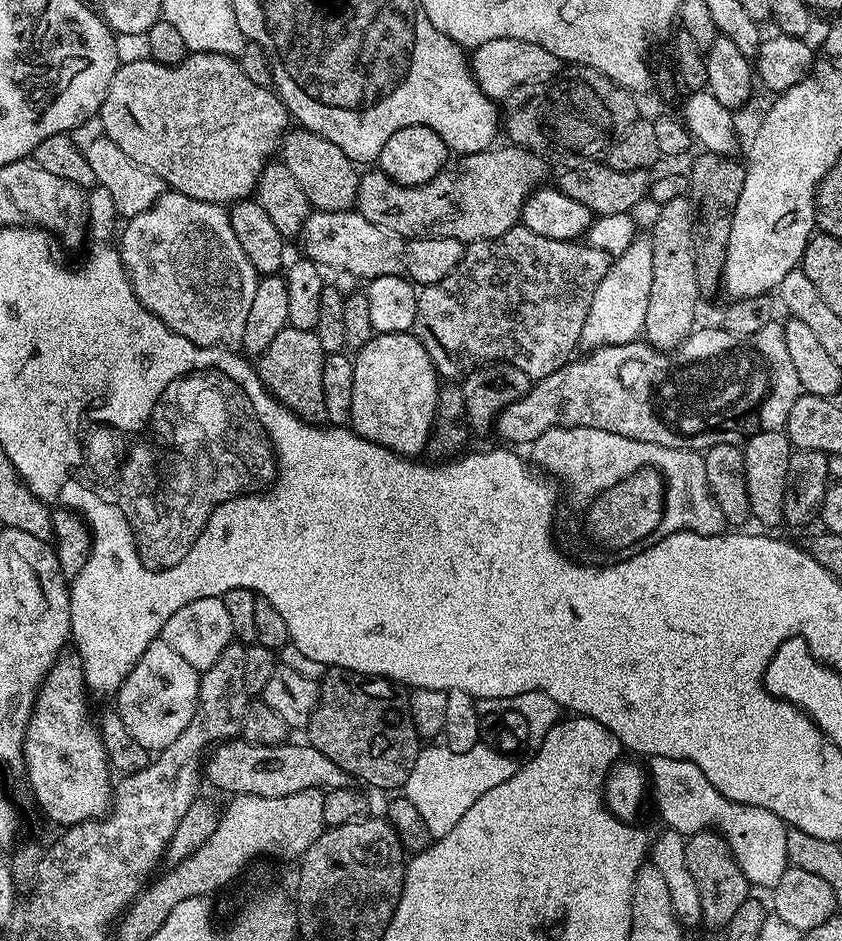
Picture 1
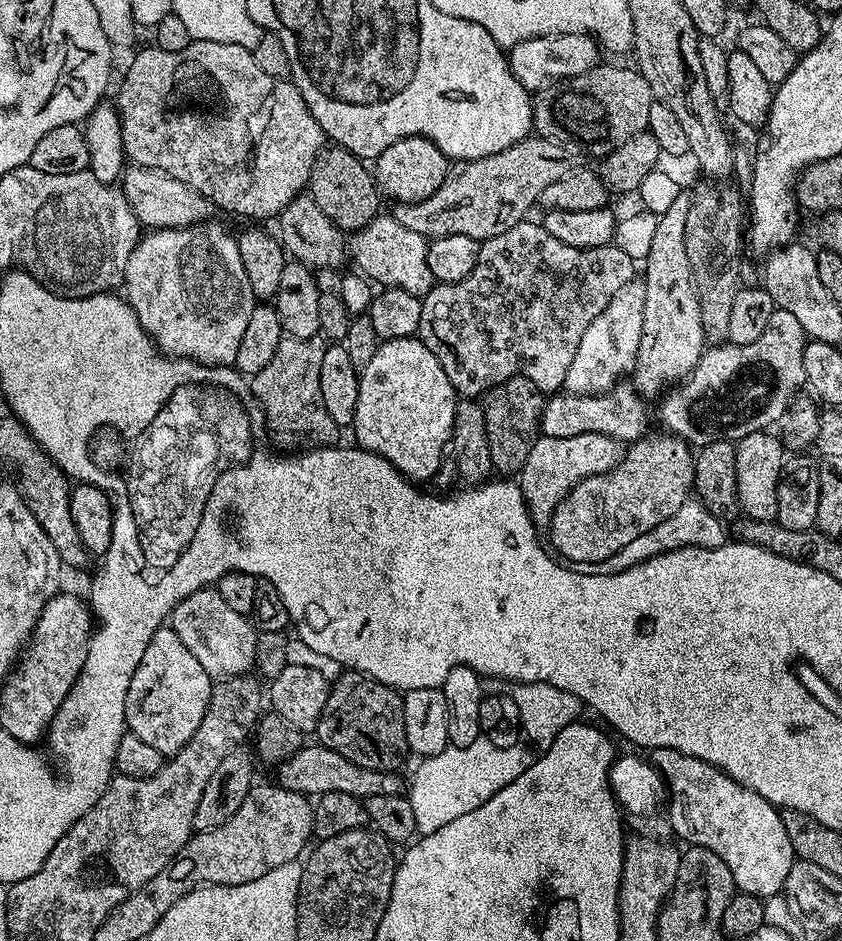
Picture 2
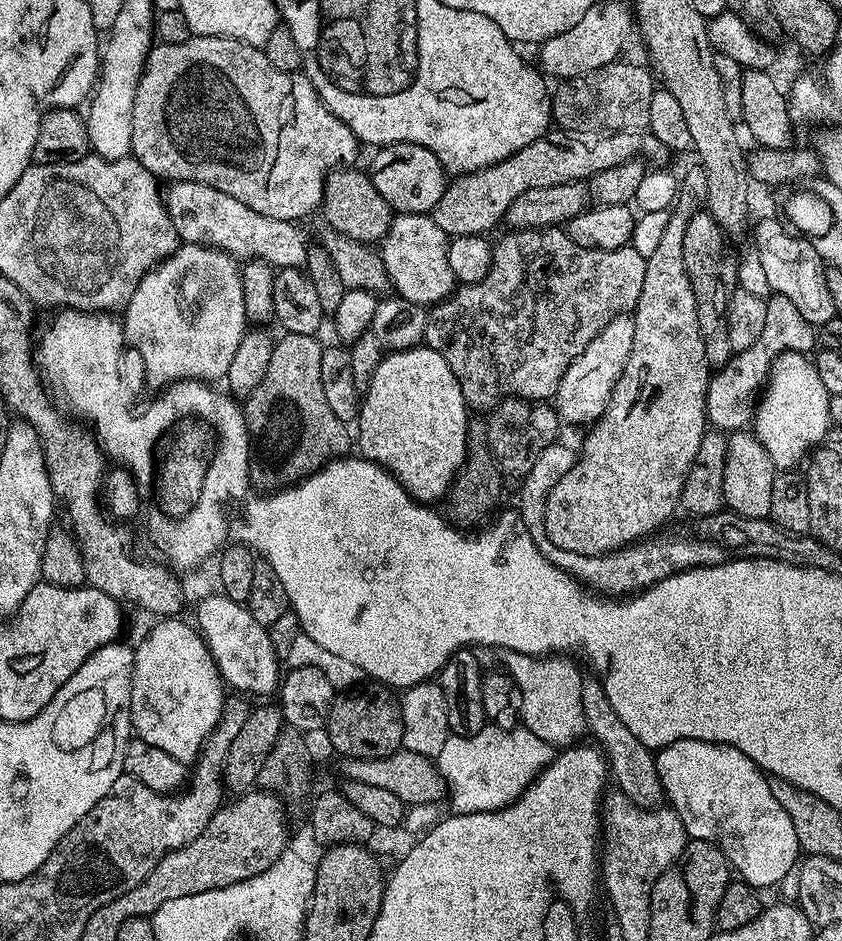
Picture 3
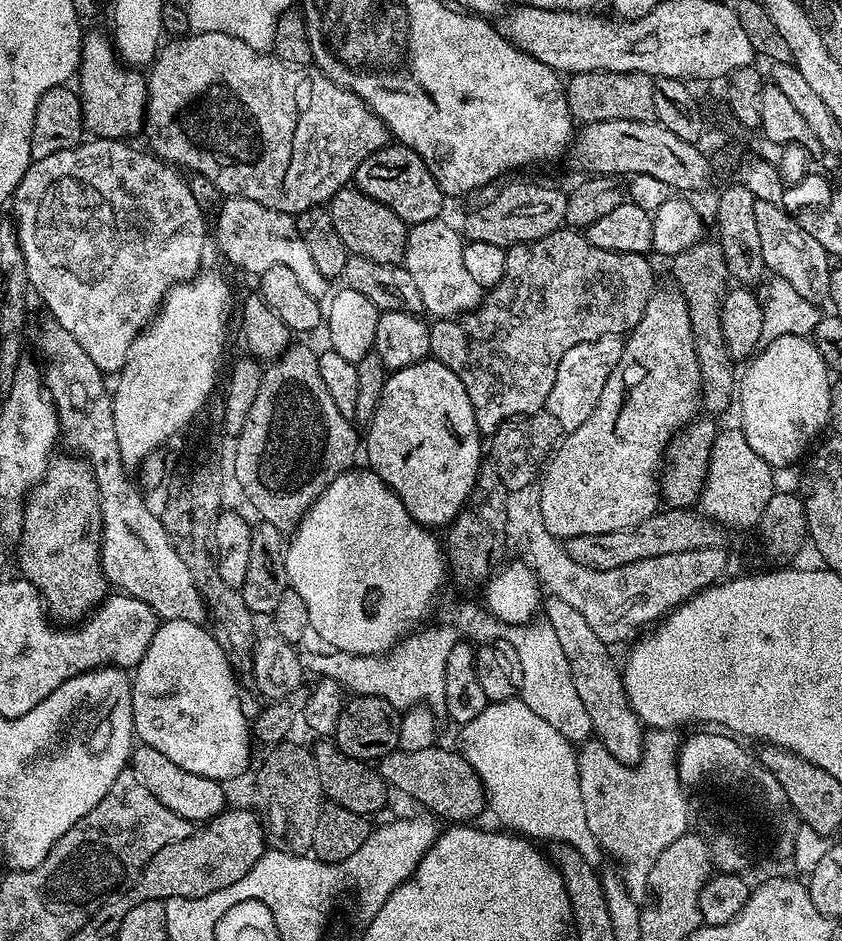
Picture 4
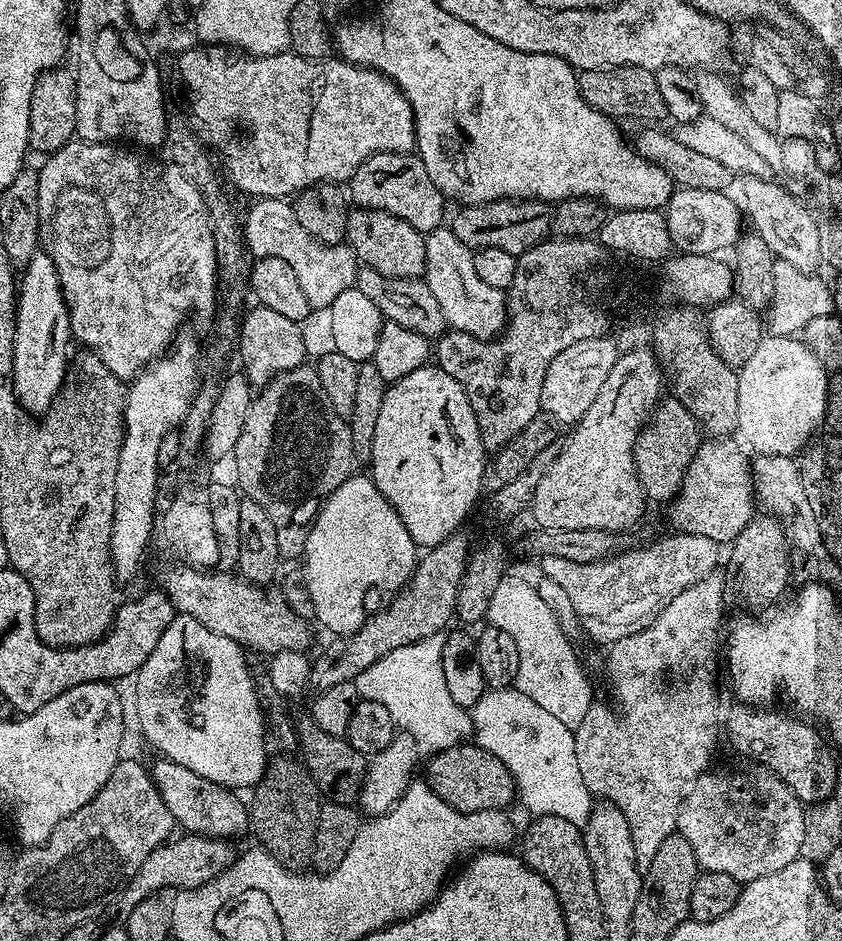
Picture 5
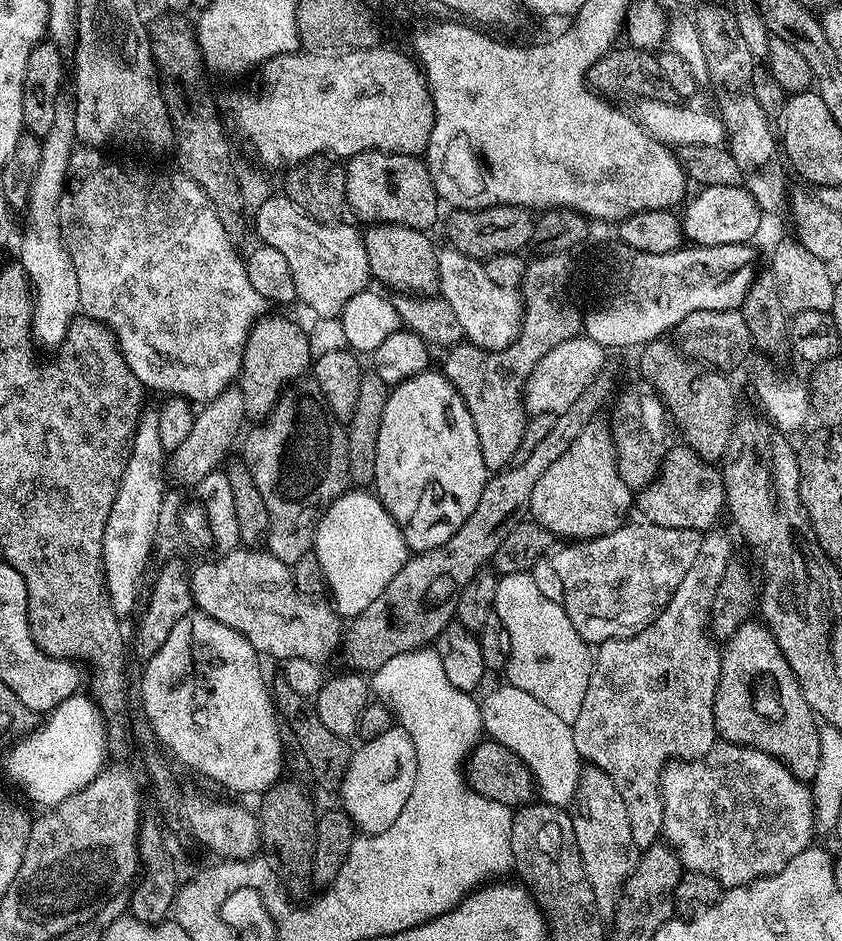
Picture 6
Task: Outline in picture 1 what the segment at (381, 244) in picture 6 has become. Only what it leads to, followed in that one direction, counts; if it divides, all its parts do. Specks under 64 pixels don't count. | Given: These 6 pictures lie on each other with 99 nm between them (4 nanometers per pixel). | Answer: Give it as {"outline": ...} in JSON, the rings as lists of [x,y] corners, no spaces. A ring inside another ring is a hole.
{"outline":[[[293,127],[282,141],[282,163],[294,174],[294,182],[302,186],[309,205],[318,212],[347,212],[355,205],[361,173],[357,165],[334,142],[326,142],[313,132]],[[357,171],[357,172],[356,172]]]}

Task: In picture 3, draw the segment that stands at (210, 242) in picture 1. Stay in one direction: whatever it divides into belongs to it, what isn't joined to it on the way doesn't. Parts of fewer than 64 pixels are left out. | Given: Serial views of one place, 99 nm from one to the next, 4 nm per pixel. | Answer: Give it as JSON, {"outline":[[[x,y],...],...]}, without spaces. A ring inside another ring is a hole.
{"outline":[[[181,243],[175,252],[171,252],[165,260],[159,261],[138,282],[134,294],[130,298],[128,307],[122,312],[122,327],[127,343],[136,349],[137,354],[144,363],[144,378],[149,389],[163,390],[170,384],[175,384],[178,380],[203,380],[205,382],[216,382],[212,380],[223,381],[230,370],[230,362],[234,359],[234,353],[238,351],[238,342],[242,342],[246,331],[246,325],[249,323],[246,316],[246,309],[243,306],[243,290],[241,278],[241,265],[226,252],[221,252],[219,248],[209,248],[202,243],[185,244]]]}

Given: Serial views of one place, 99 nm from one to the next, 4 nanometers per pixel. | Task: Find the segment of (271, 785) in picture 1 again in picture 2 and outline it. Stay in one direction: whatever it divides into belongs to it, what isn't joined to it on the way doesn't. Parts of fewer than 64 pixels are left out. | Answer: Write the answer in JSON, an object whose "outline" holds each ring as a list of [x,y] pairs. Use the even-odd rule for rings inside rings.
{"outline":[[[312,742],[299,748],[289,760],[280,763],[278,772],[280,772],[278,783],[281,788],[302,792],[312,798],[319,798],[331,792],[367,798],[378,794],[394,796],[401,791],[400,780],[396,777],[395,771],[375,772],[362,766],[354,766],[354,762],[342,758],[342,754],[324,747],[319,742]]]}

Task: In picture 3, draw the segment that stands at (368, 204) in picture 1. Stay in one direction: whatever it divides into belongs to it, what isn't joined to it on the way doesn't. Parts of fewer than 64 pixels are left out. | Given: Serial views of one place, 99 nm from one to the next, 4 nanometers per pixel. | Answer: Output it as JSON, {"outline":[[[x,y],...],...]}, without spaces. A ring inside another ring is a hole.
{"outline":[[[549,130],[534,142],[530,142],[530,146],[522,146],[522,150],[510,154],[510,158],[506,158],[494,166],[486,166],[477,172],[457,175],[449,183],[448,188],[442,194],[442,198],[438,198],[438,206],[434,206],[430,215],[433,222],[450,238],[453,236],[484,236],[499,220],[501,223],[507,217],[512,203],[522,194],[526,194],[526,190],[558,186],[571,180],[587,182],[594,174],[598,174],[598,170],[610,170],[610,166],[625,164],[626,161],[637,159],[637,157],[648,161],[660,160],[663,156],[666,156],[666,150],[662,146],[662,142],[658,142],[658,138],[654,138],[651,131],[648,130],[609,132],[607,134]]]}

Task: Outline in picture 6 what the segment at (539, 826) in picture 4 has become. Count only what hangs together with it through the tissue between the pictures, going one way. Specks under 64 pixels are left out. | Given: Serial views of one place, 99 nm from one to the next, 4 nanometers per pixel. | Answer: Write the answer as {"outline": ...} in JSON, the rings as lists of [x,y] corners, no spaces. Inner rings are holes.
{"outline":[[[507,682],[501,684],[501,688],[494,689],[485,700],[479,701],[485,733],[502,746],[514,750],[514,754],[518,754],[531,769],[543,803],[571,805],[576,799],[576,787],[582,771],[571,723],[558,718],[554,710],[546,710],[534,694],[526,694],[526,690],[518,690],[518,686]]]}

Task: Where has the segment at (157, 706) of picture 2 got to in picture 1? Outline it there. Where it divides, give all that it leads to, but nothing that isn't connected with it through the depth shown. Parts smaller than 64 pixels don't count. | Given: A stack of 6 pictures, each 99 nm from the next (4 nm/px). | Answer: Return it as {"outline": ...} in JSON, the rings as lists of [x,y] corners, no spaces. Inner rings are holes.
{"outline":[[[158,638],[146,646],[146,654],[128,672],[122,686],[115,692],[114,710],[122,718],[130,738],[138,746],[149,750],[159,750],[170,746],[194,718],[194,710],[200,693],[200,672],[182,654],[166,646],[163,638]]]}

